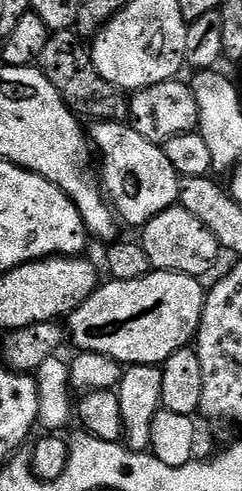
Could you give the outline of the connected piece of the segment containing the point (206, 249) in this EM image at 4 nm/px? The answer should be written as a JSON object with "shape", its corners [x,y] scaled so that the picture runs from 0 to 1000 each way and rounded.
{"shape":[[[744,415],[694,422],[694,430],[661,430],[645,446],[583,460],[579,495],[612,519],[612,536],[624,550],[694,552],[744,560],[793,560],[822,568],[851,568],[851,562],[901,540],[901,521],[921,521],[926,509],[901,497],[893,479],[810,446],[810,438],[760,430]]]}

